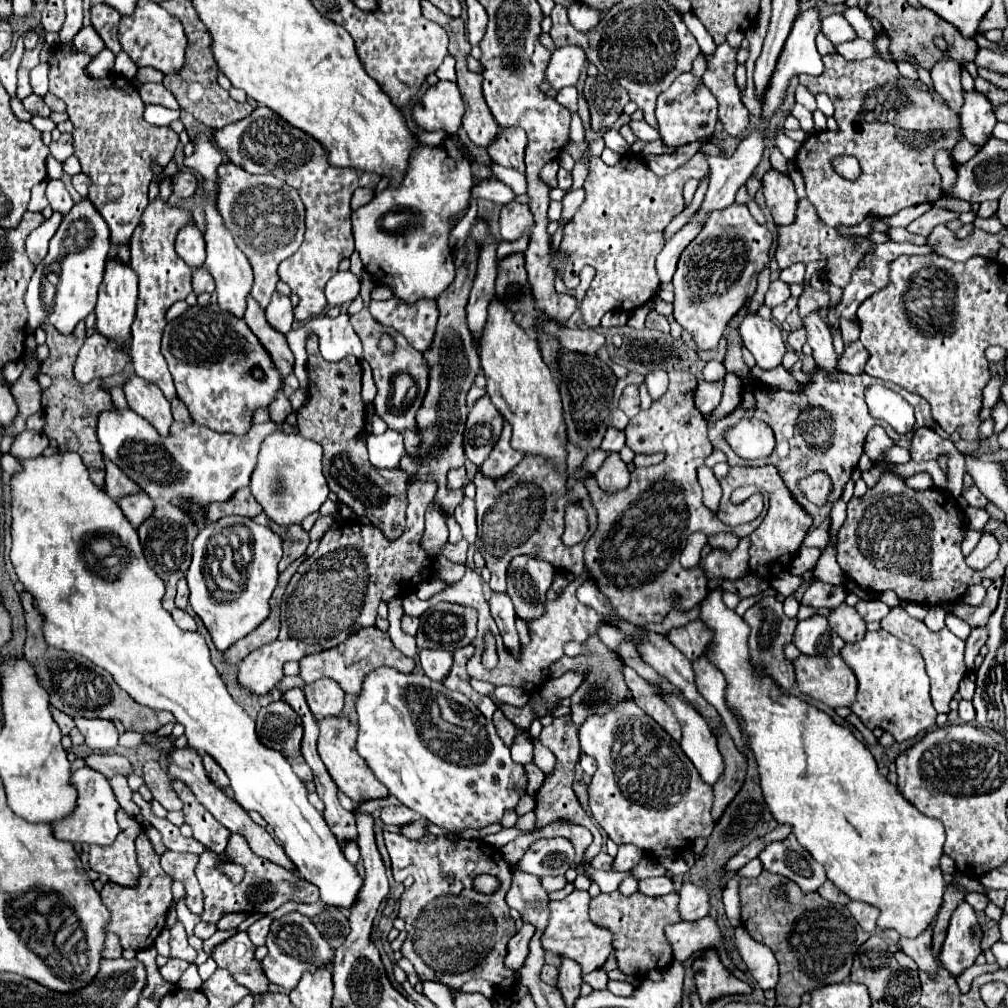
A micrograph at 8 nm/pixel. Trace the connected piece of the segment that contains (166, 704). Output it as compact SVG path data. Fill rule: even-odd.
M75 451L53 453L49 457L19 459L21 471L11 475L11 563L25 591L33 595L35 609L43 615L45 641L57 649L83 655L91 663L103 667L113 675L117 685L127 691L139 705L151 709L171 711L175 719L185 727L185 737L189 747L209 753L229 775L235 799L241 807L255 809L269 823L273 837L283 843L285 853L295 863L297 873L309 883L317 885L321 899L327 905L337 905L351 909L357 893L363 885L357 869L343 857L337 839L329 831L323 815L309 803L305 783L291 771L291 765L279 751L267 749L255 733L255 721L231 699L225 683L217 675L211 663L205 639L199 633L181 631L171 613L161 607L165 593L163 581L147 565L137 531L125 519L121 507L103 489L95 487L89 479L89 471L83 467L81 457ZM101 529L119 537L121 545L127 547L129 561L121 569L121 577L103 579L95 577L81 557L81 543L89 537L101 533Z

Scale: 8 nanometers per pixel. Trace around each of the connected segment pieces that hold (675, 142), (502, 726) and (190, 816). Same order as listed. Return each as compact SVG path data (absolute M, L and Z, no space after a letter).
M681 73L675 83L657 97L659 137L667 147L681 147L691 141L713 135L717 123L717 99L693 73Z
M501 709L495 711L493 723L495 723L495 727L497 727L497 735L501 735L501 741L503 741L507 747L511 747L513 741L515 741L515 737L523 733L523 729L519 729L517 725L513 725L513 723L503 715Z
M173 779L171 785L175 787L175 793L179 795L179 799L185 803L183 807L185 823L191 825L193 837L213 851L225 851L231 831L223 827L205 807L201 807L201 803L197 803L195 795L187 789L185 783L181 783L179 779Z

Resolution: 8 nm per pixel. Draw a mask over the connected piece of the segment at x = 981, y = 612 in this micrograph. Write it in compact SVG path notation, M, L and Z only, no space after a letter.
M995 579L995 581L991 583L991 587L987 589L987 597L985 597L985 601L983 601L981 605L977 605L977 607L967 605L967 607L963 609L963 603L957 603L957 605L953 607L953 613L955 613L957 617L961 617L963 621L967 621L971 627L983 627L983 625L987 625L989 615L991 615L991 613L995 611L995 607L997 607L1001 583L1003 583L1001 579Z

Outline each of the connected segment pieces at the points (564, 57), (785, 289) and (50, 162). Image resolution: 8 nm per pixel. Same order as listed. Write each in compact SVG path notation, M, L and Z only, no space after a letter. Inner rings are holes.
M579 47L555 49L545 71L545 81L557 91L567 85L575 85L583 65L585 65L585 53Z
M781 279L771 281L769 291L767 291L767 295L765 295L765 305L767 305L769 309L773 309L773 307L785 303L787 299L789 299L789 285L783 283Z
M50 154L46 159L47 176L50 179L60 179L63 175L62 164L54 159Z

